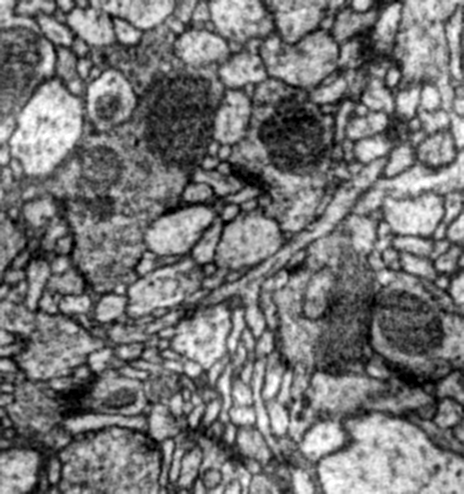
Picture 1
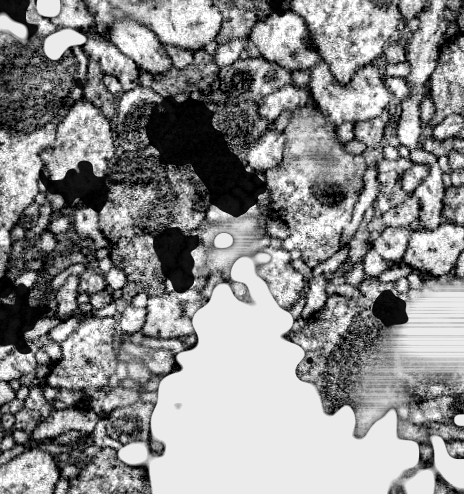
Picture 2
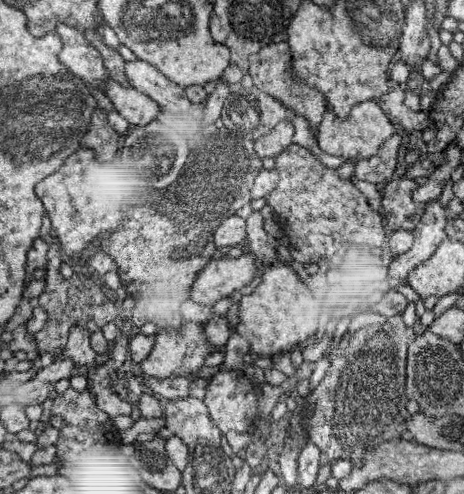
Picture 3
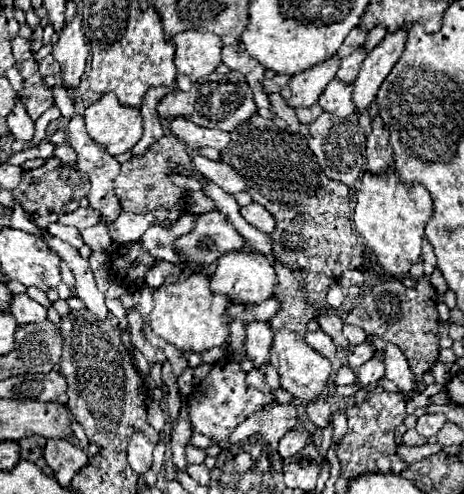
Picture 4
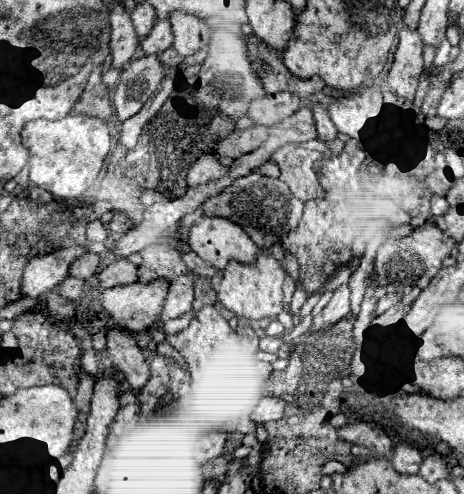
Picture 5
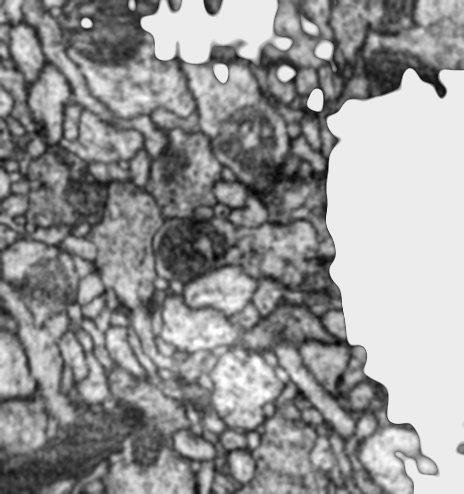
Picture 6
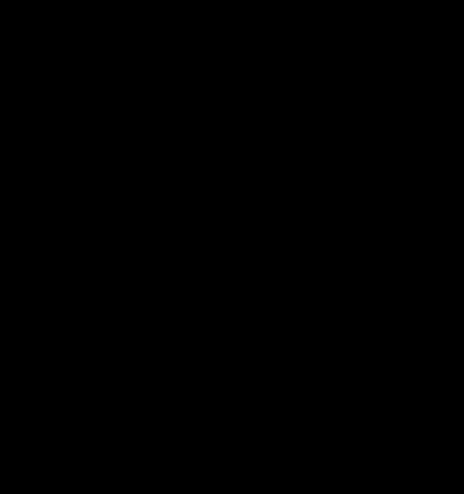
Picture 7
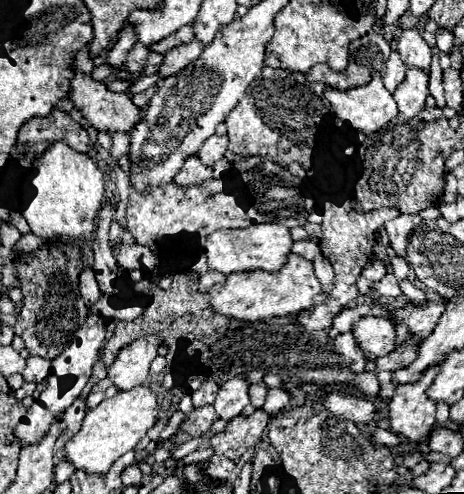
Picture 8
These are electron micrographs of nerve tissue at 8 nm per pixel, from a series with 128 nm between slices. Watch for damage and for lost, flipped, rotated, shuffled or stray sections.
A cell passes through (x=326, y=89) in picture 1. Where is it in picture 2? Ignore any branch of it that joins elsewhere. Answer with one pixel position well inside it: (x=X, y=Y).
(x=371, y=132)

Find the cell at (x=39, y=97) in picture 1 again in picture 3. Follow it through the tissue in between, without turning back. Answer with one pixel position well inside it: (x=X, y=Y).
(x=81, y=198)

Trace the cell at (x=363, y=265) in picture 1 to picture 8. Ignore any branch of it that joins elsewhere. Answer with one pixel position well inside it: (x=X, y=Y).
(x=327, y=458)

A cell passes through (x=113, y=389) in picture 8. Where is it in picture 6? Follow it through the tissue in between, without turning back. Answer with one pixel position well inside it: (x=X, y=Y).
(x=357, y=401)

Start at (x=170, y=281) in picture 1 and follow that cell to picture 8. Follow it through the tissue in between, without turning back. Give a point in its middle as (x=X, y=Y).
(x=133, y=367)

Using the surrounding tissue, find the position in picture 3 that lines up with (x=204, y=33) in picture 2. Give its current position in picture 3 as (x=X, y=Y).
(x=209, y=66)

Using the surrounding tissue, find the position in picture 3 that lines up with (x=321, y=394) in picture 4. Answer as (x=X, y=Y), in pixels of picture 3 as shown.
(x=141, y=396)

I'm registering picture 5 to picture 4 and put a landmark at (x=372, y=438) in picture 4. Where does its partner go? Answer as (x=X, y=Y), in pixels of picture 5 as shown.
(x=41, y=359)

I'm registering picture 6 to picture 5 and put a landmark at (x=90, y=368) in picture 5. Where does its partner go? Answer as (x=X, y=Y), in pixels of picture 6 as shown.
(x=364, y=411)

